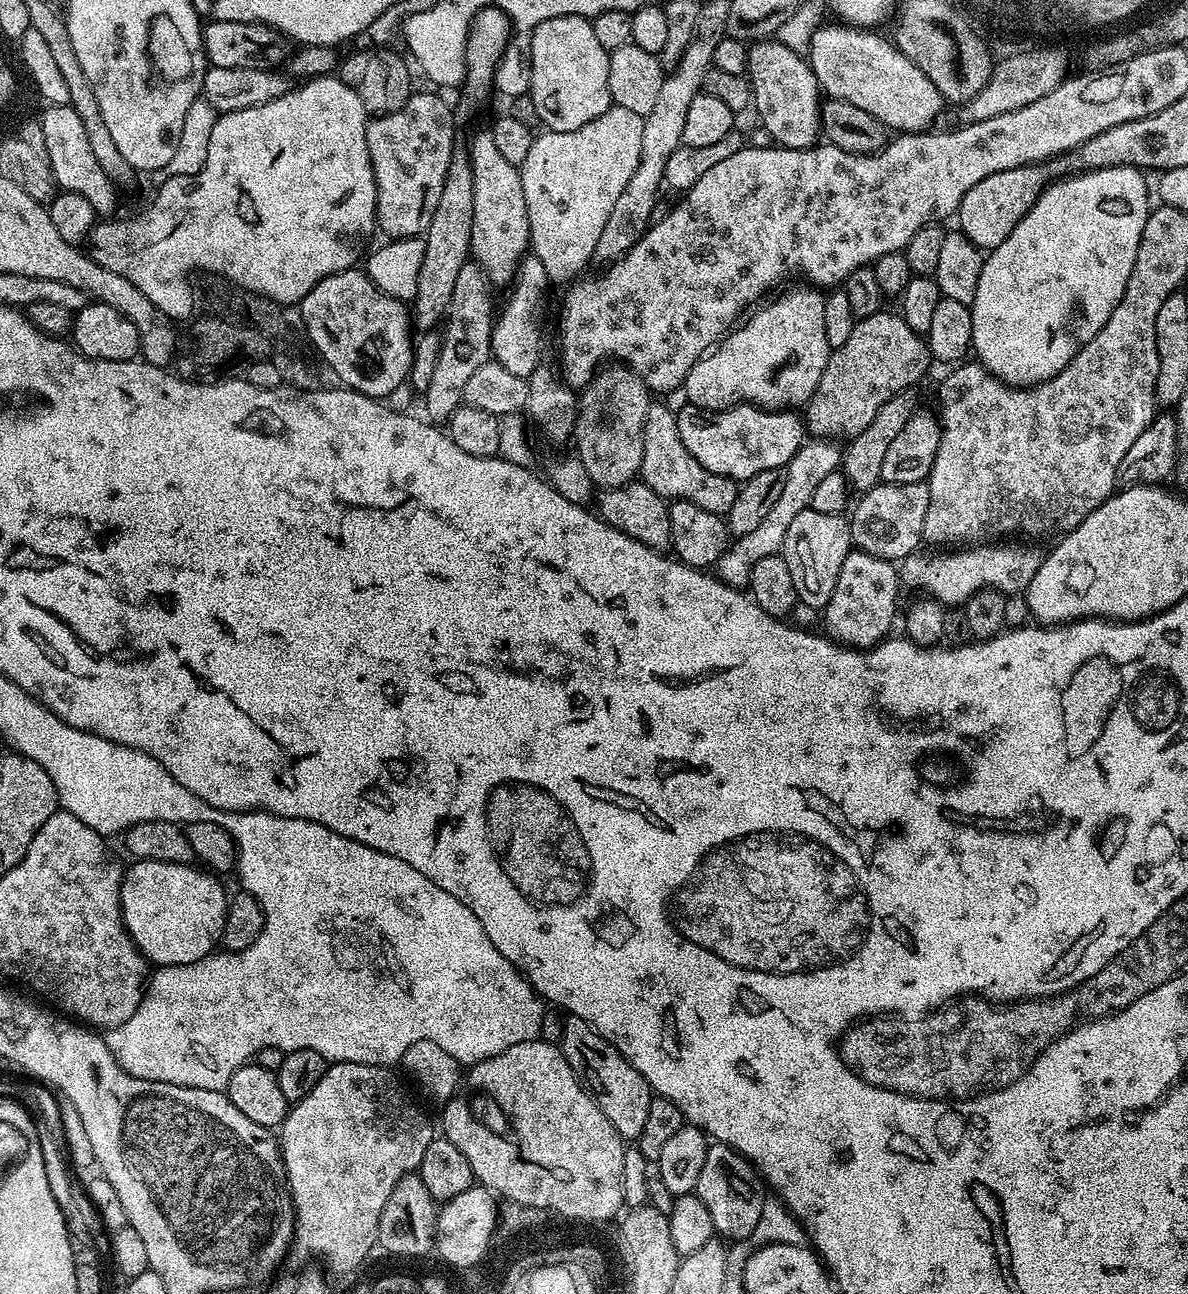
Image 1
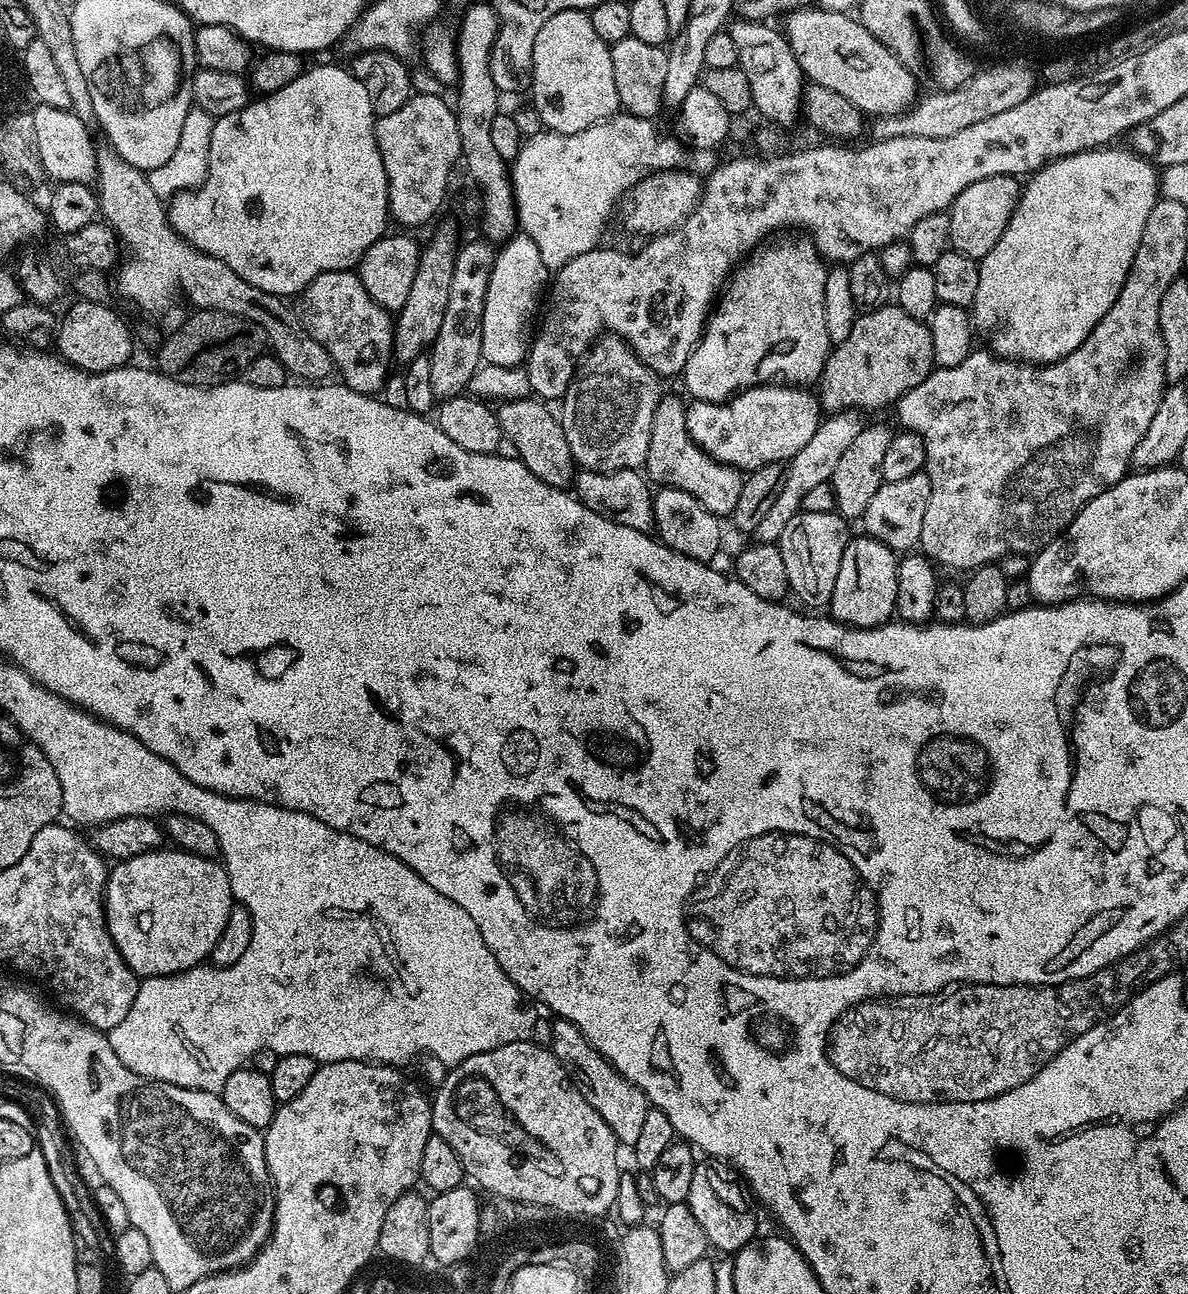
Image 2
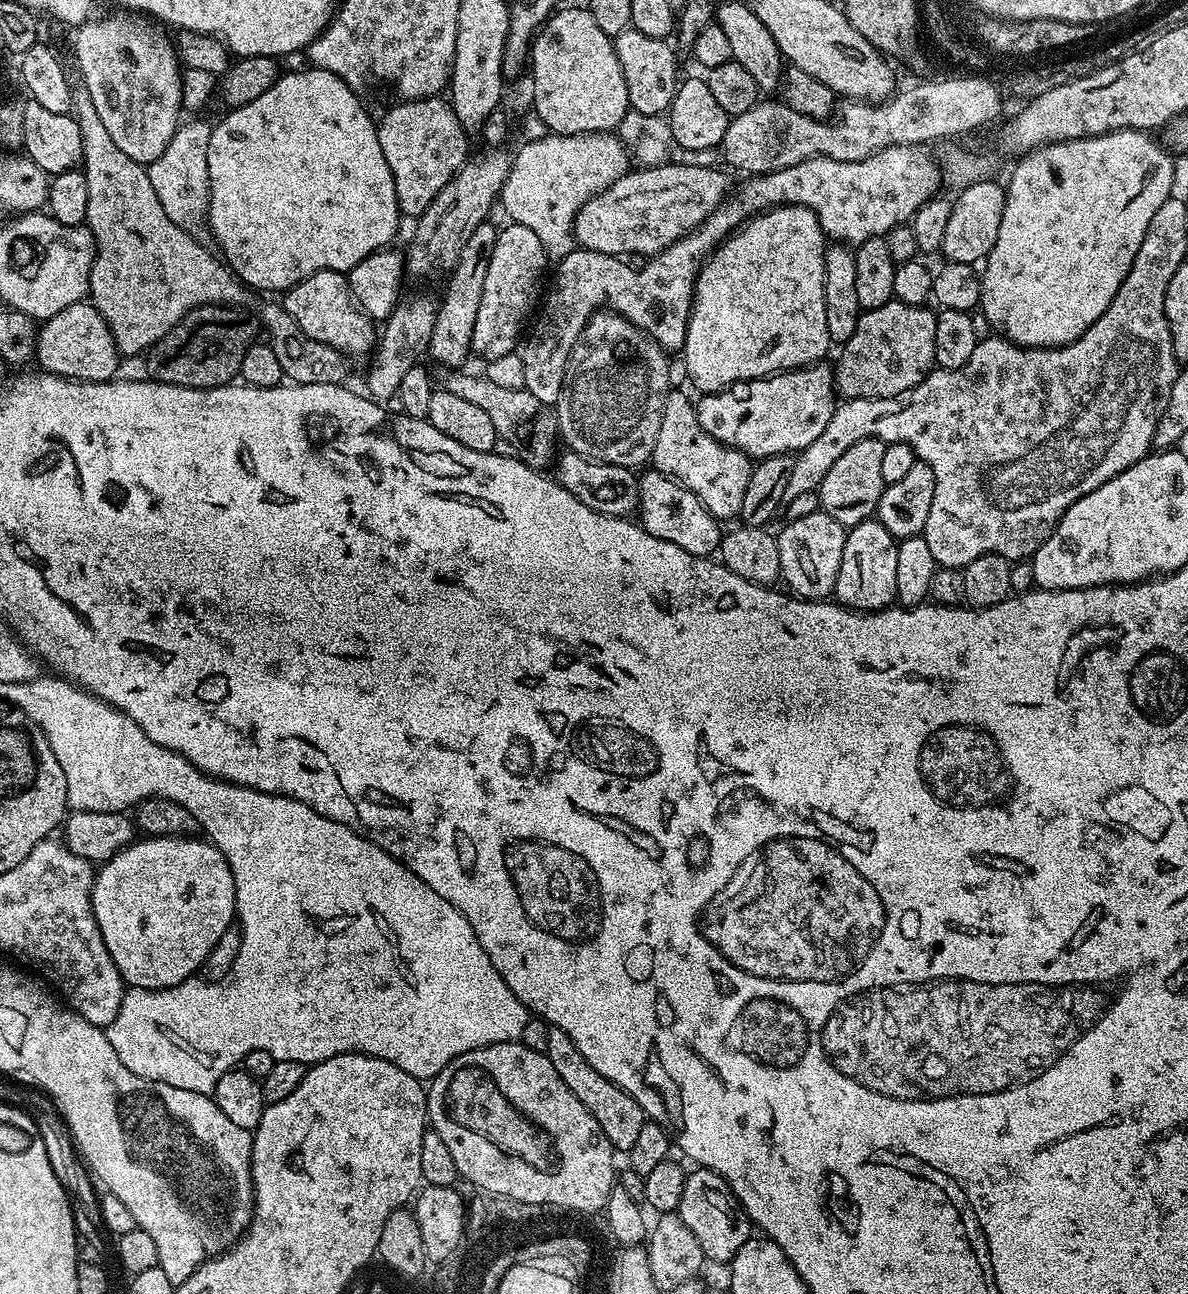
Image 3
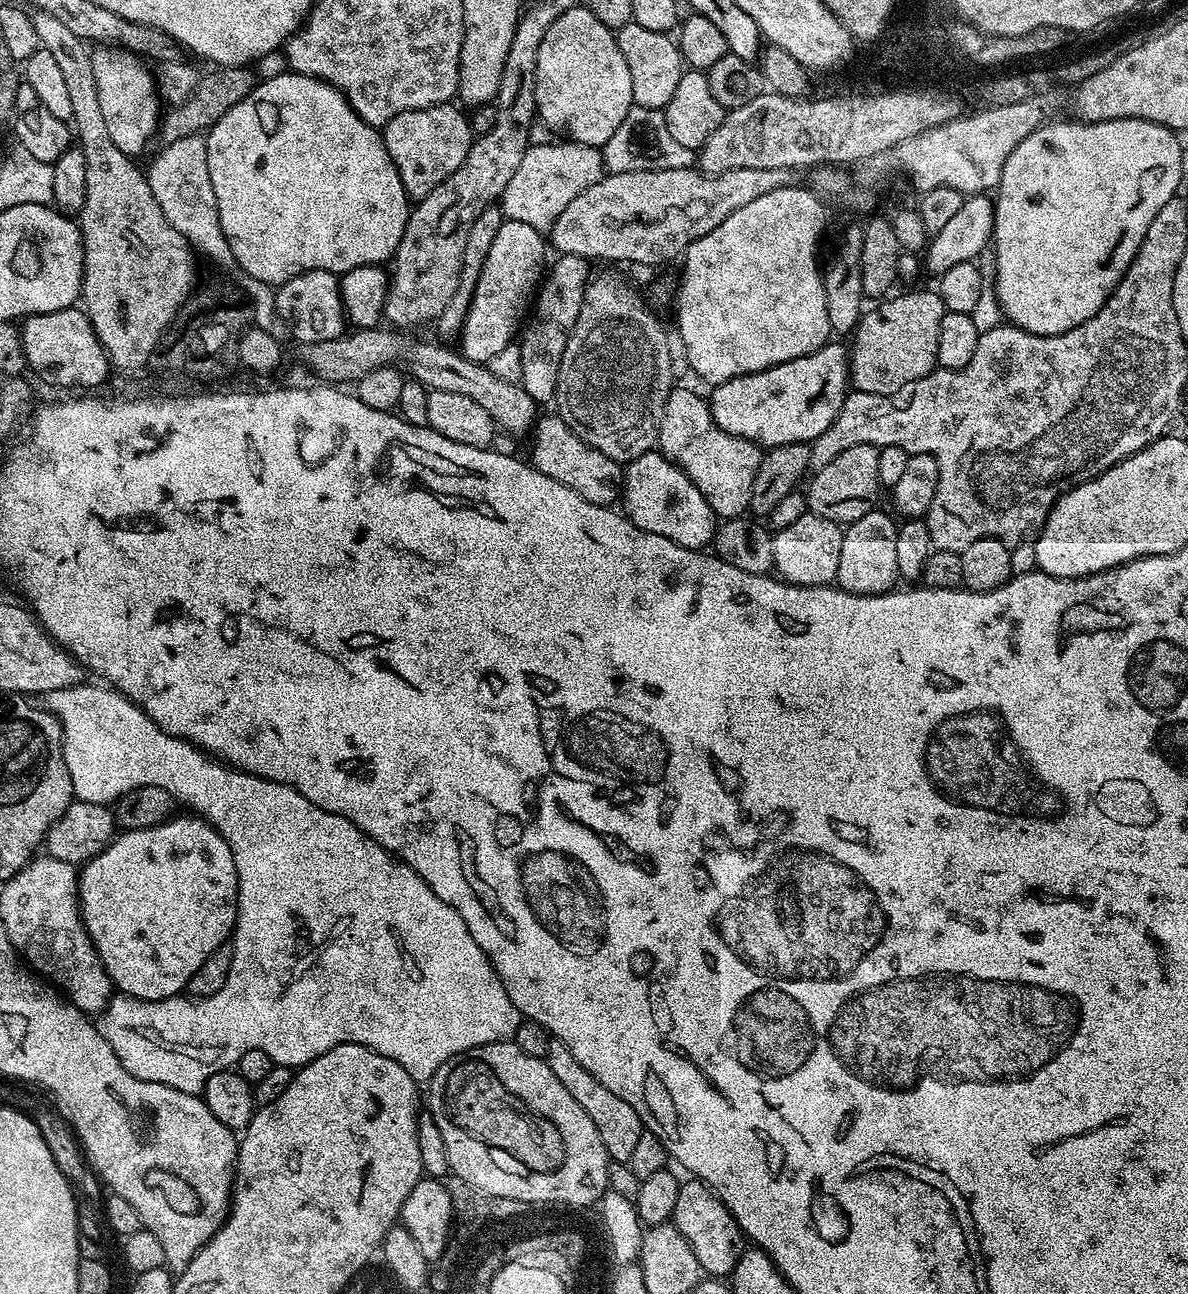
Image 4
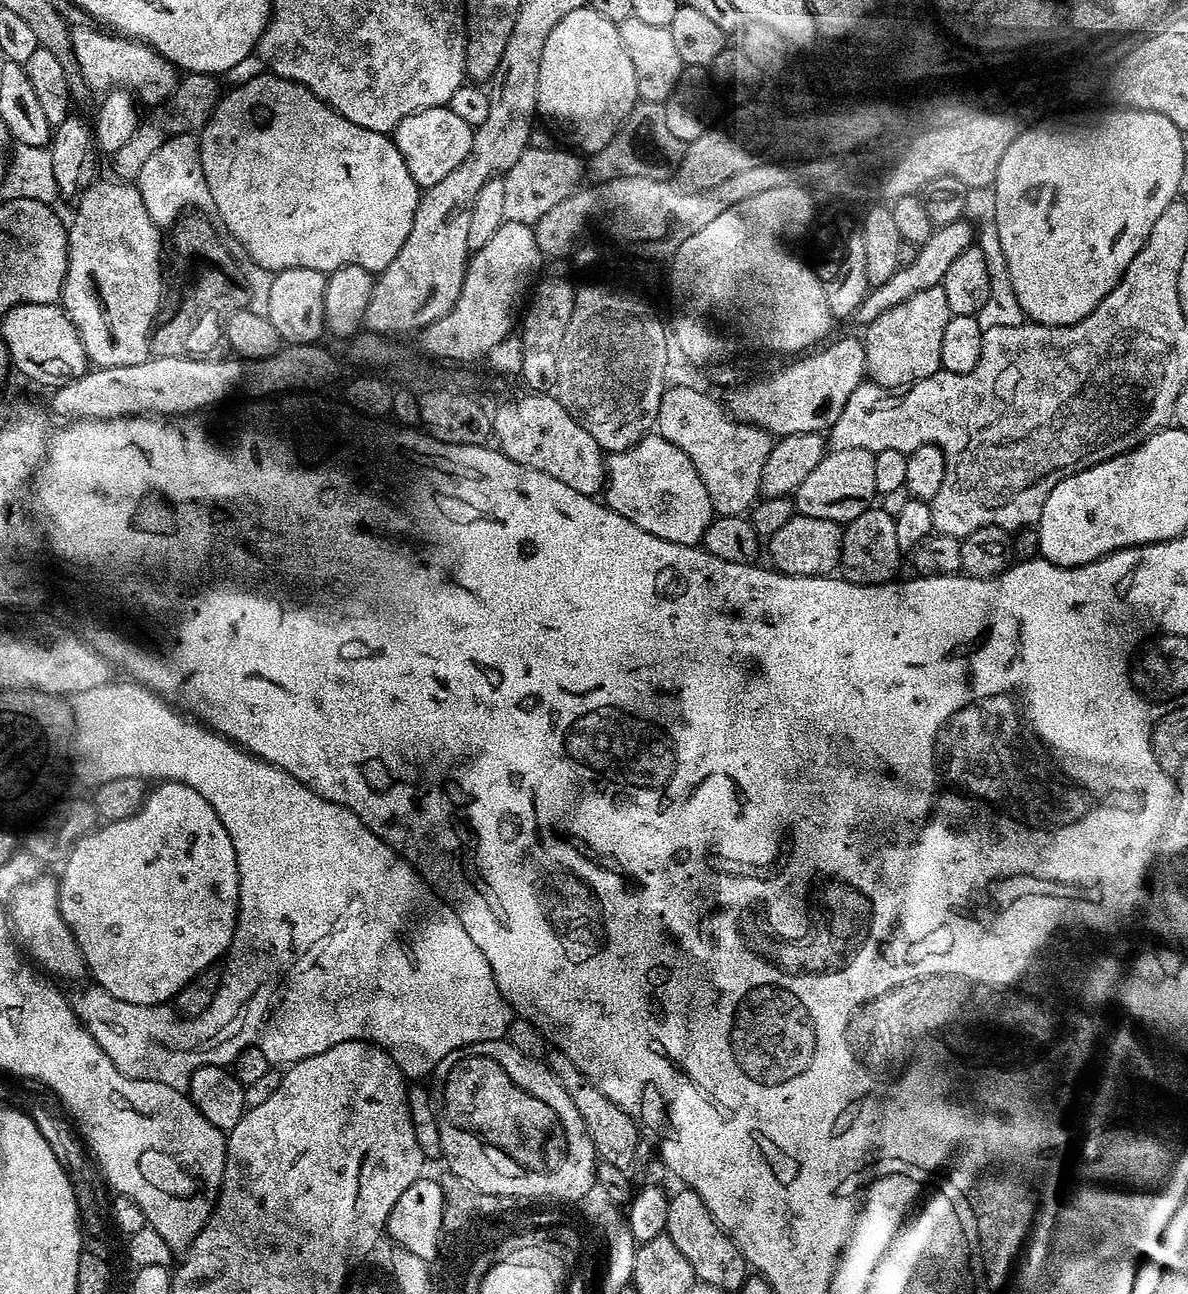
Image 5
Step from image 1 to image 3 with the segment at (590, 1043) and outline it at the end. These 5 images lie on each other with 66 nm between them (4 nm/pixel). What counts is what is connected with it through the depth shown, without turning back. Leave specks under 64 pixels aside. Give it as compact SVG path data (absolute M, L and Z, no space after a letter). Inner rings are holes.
M550 1027L550 1046L546 1055L550 1058L550 1063L554 1065L554 1070L558 1070L558 1078L562 1078L562 1082L566 1082L566 1086L570 1086L574 1098L578 1098L578 1102L582 1102L582 1106L586 1106L586 1110L590 1110L590 1114L594 1114L598 1126L602 1126L602 1134L606 1134L613 1149L620 1154L630 1151L646 1122L642 1106L638 1106L638 1102L634 1102L634 1098L630 1098L630 1094L626 1094L626 1090L614 1086L614 1082L602 1078L602 1074L598 1074L598 1070L594 1070L594 1066L590 1066L590 1062L586 1062L586 1058L582 1058L578 1046L574 1046L574 1042L566 1034L566 1030Z

